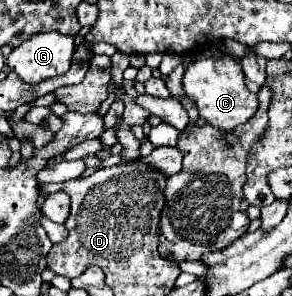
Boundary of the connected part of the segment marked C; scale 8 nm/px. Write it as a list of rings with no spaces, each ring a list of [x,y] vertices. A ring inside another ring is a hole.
[[[232,56],[194,60],[182,76],[182,88],[186,96],[192,98],[194,104],[198,106],[198,112],[202,118],[208,124],[226,132],[244,124],[248,118],[254,116],[258,108],[258,98],[246,88],[242,66]]]

